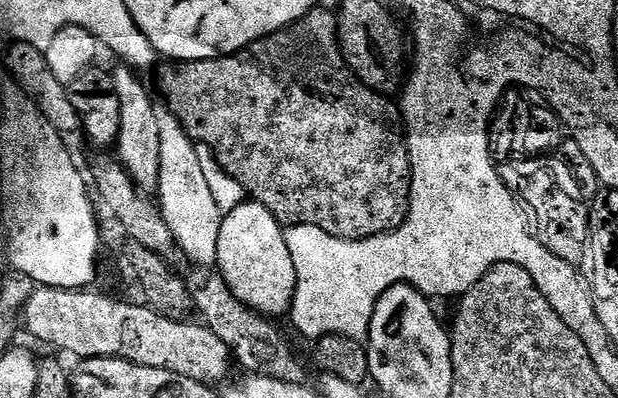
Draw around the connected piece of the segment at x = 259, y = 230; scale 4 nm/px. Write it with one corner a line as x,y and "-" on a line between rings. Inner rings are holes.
248,201
226,214
223,219
221,253
218,256
219,274
241,301
266,317
285,315
293,307
297,295
299,264
294,248
285,240
282,220
262,203

